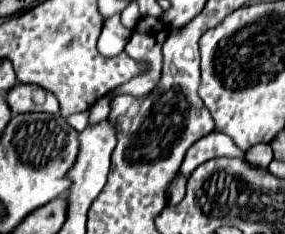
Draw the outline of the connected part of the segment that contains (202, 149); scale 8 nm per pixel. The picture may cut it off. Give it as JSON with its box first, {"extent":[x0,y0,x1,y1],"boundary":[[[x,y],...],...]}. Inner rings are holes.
{"extent":[181,132,244,178],"boundary":[[[211,132],[209,136],[203,136],[201,140],[195,142],[195,146],[189,148],[189,152],[181,164],[181,174],[185,178],[189,178],[191,172],[199,164],[203,164],[211,158],[217,158],[217,156],[240,157],[244,154],[239,148],[235,148],[235,144],[231,142],[229,136],[225,136],[221,132]]]}

